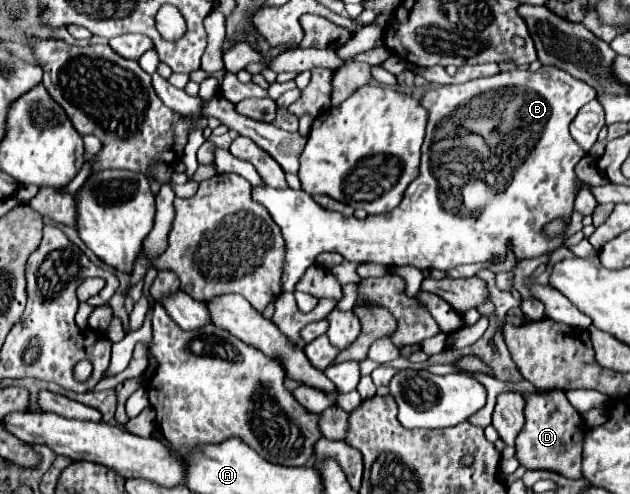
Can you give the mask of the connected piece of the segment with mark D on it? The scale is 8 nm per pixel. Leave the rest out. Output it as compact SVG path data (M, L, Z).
M551 390L545 394L525 396L525 426L517 436L515 448L521 466L525 468L545 468L565 474L567 478L581 478L581 444L587 426L569 400L565 392Z

